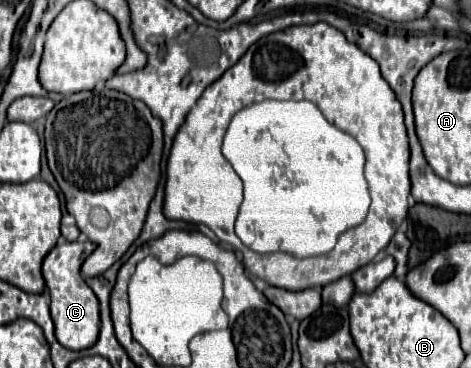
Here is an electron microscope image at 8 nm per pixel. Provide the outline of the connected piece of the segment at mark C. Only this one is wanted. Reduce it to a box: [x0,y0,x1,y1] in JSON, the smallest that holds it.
[42,234,100,351]

